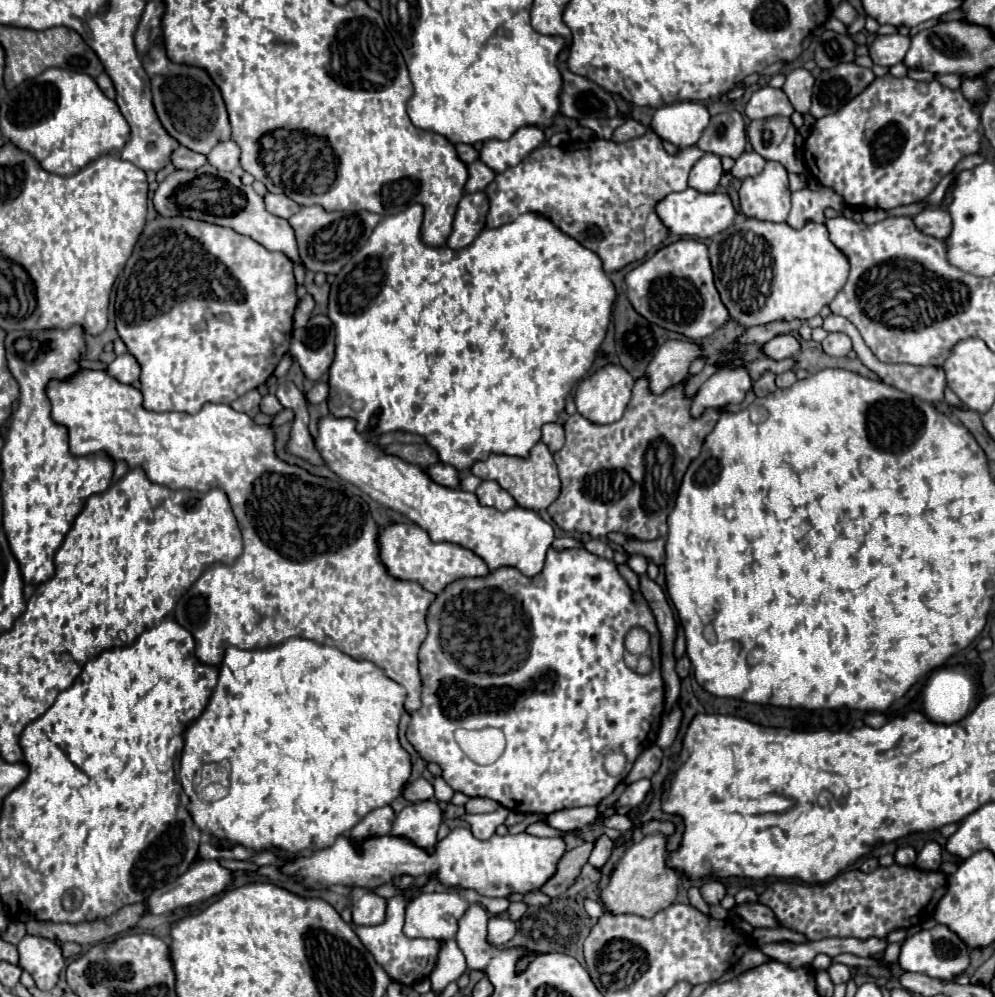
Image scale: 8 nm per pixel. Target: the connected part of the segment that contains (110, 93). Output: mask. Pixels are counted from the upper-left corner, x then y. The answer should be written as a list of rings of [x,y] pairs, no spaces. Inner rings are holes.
[[[100,73],[100,75],[96,77],[96,83],[98,83],[98,87],[102,89],[102,93],[104,93],[106,97],[110,97],[110,99],[114,99],[114,97],[116,97],[116,91],[114,91],[114,83],[110,81],[110,77],[108,77],[106,73]]]

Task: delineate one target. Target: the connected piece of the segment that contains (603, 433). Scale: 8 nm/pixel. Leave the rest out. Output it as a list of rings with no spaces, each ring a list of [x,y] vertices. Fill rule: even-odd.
[[[644,377],[636,381],[632,399],[620,421],[610,425],[596,425],[584,419],[580,413],[574,413],[564,425],[566,443],[560,451],[554,453],[562,487],[558,499],[548,507],[552,521],[564,531],[586,533],[594,539],[606,537],[612,531],[620,531],[626,537],[634,537],[640,541],[666,537],[666,519],[674,509],[682,477],[692,459],[700,455],[704,439],[714,429],[718,415],[718,409],[708,409],[700,419],[692,419],[690,399],[684,397],[684,383],[670,387],[662,395],[652,395]]]

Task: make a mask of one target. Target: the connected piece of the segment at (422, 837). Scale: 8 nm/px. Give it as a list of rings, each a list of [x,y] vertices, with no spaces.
[[[418,801],[406,805],[396,815],[392,831],[412,839],[414,843],[420,843],[420,847],[434,847],[440,821],[442,809],[436,801]]]

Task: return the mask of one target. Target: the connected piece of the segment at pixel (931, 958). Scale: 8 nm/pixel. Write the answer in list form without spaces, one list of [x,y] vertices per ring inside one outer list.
[[[936,925],[932,929],[918,931],[916,935],[908,937],[902,943],[900,965],[906,971],[924,973],[924,975],[928,975],[932,979],[940,979],[940,981],[952,981],[956,975],[960,975],[968,969],[968,965],[970,965],[970,947],[954,931],[950,931],[946,925]]]

